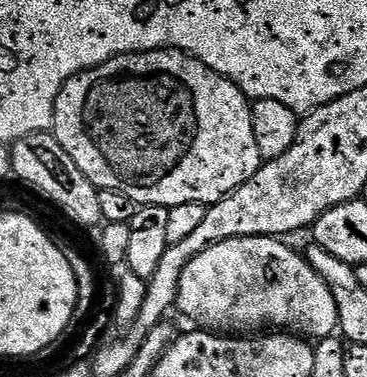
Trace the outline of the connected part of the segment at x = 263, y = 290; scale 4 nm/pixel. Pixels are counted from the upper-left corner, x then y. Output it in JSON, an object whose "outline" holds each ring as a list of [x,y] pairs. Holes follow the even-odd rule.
{"outline":[[[228,239],[207,248],[206,251],[200,251],[181,271],[181,280],[177,286],[176,310],[181,310],[193,325],[211,332],[220,329],[225,333],[257,333],[260,332],[257,331],[260,327],[269,327],[265,329],[284,329],[310,340],[328,340],[332,336],[329,334],[332,331],[336,332],[339,327],[335,297],[332,296],[331,289],[325,284],[323,277],[313,268],[312,262],[306,256],[304,259],[298,251],[292,246],[285,251],[285,275],[281,275],[281,271],[273,271],[273,251],[269,251],[269,255],[257,255],[257,251],[249,255],[249,243],[242,239]],[[293,279],[297,279],[295,305]]]}

